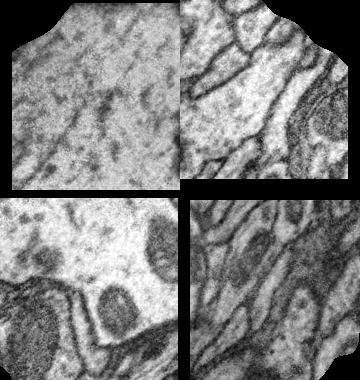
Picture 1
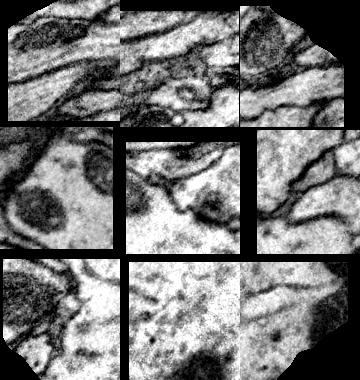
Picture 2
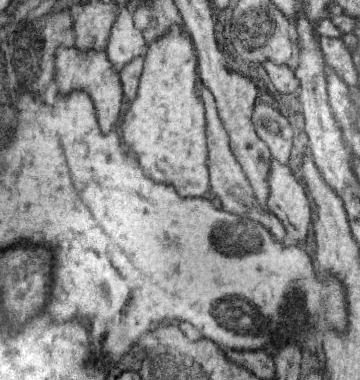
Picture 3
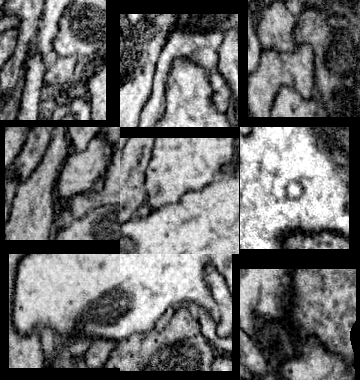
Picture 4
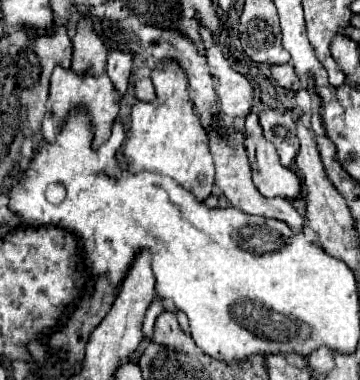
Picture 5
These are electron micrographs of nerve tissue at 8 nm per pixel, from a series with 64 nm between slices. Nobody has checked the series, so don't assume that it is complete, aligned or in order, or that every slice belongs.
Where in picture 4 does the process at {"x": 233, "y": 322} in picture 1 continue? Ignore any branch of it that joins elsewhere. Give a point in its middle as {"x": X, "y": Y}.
{"x": 84, "y": 173}

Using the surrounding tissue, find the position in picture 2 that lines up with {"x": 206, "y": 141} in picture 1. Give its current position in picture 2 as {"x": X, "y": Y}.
{"x": 231, "y": 178}

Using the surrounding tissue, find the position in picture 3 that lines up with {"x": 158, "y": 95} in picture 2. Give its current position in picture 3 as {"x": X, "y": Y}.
{"x": 279, "y": 149}

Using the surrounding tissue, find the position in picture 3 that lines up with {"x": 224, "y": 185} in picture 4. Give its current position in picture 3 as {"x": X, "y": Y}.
{"x": 134, "y": 174}

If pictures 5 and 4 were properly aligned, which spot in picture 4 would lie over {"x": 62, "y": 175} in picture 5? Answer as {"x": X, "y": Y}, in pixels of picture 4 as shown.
{"x": 286, "y": 171}

